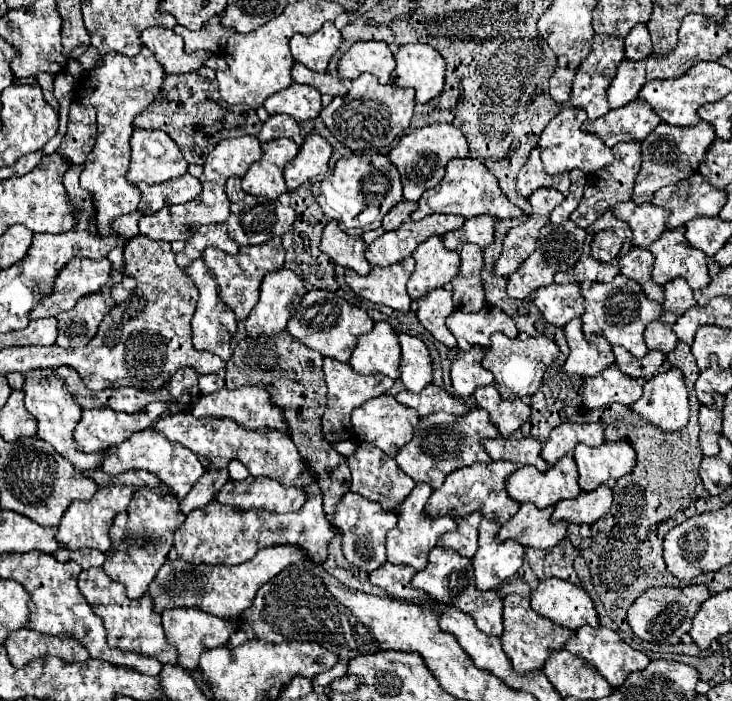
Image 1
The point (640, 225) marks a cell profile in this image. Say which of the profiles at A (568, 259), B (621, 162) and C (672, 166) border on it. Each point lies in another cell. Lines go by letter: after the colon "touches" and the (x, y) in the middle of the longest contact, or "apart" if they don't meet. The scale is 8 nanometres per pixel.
A: apart
B: touches (619, 202)
C: touches (640, 203)

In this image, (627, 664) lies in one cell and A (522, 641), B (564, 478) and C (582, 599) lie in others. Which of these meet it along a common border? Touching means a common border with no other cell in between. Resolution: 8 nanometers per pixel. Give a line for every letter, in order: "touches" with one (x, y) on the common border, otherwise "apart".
A: touches (568, 639)
B: apart
C: touches (586, 625)

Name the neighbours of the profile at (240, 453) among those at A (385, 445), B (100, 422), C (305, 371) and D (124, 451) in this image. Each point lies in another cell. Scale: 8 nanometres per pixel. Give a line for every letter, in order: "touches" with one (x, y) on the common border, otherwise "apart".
A: apart
B: touches (159, 417)
C: touches (297, 450)
D: touches (181, 445)

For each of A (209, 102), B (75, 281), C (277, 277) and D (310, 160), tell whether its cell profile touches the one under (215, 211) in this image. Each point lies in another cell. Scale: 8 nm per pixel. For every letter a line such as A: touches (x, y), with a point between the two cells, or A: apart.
A: touches (227, 138)
B: apart
C: apart
D: apart

